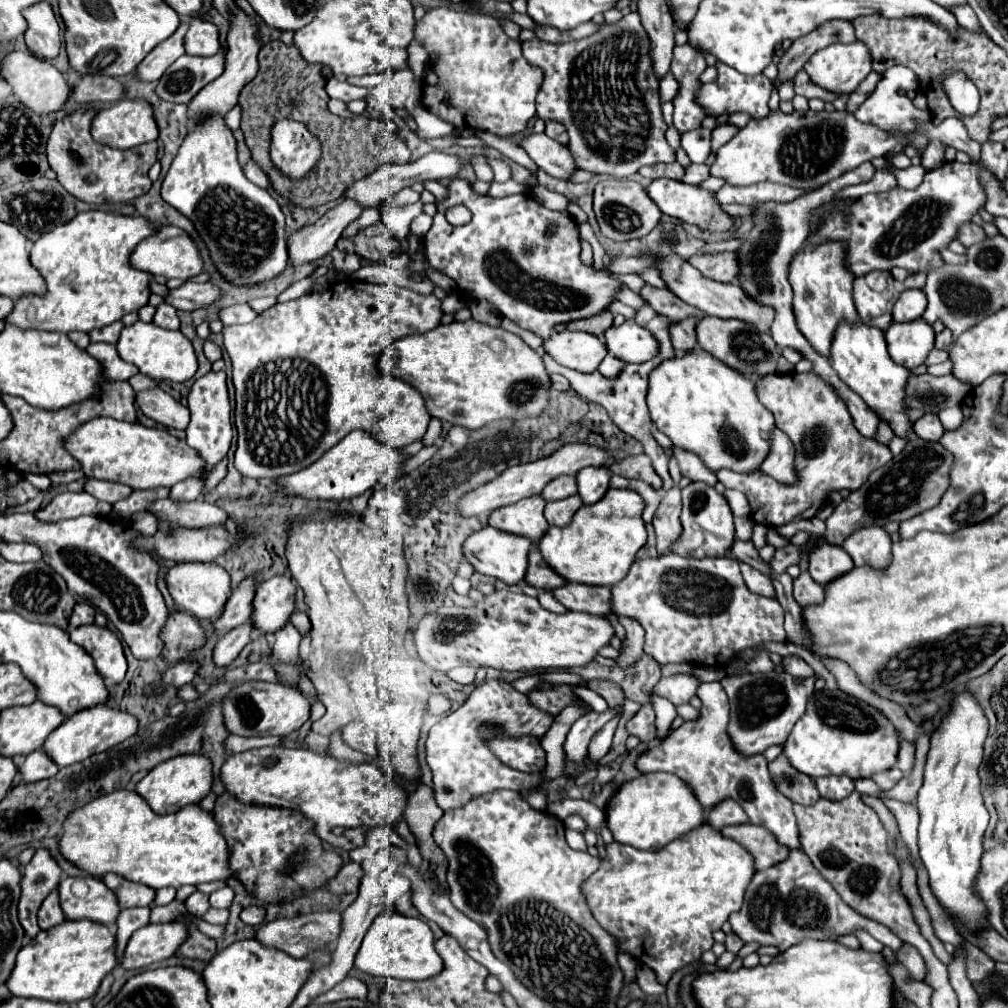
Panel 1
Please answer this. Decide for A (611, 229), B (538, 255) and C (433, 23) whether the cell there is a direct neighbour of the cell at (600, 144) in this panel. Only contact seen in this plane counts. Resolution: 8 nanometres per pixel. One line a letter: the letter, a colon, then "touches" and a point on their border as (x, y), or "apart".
A: touches (618, 178)
B: apart
C: touches (542, 77)

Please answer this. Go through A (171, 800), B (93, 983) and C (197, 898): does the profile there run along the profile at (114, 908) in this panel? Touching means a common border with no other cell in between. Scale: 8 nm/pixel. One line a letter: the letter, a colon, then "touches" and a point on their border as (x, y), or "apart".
A: apart
B: touches (91, 920)
C: apart

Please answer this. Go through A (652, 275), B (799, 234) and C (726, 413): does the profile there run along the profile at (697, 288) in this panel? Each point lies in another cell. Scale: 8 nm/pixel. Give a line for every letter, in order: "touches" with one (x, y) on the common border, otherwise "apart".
A: touches (661, 275)
B: touches (759, 300)
C: apart

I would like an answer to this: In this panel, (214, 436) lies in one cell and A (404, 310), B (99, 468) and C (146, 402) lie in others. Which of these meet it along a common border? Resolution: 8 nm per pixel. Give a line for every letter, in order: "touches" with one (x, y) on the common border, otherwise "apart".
A: touches (232, 421)
B: touches (198, 454)
C: touches (189, 416)

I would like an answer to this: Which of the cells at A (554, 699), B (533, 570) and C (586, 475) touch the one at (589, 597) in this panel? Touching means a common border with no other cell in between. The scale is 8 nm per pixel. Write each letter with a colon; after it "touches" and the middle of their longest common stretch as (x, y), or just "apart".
A: apart
B: touches (559, 586)
C: apart

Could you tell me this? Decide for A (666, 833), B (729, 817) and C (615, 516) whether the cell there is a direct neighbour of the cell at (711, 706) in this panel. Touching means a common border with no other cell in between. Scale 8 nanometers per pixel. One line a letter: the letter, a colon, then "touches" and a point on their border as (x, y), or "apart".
A: touches (684, 782)
B: touches (737, 803)
C: apart

